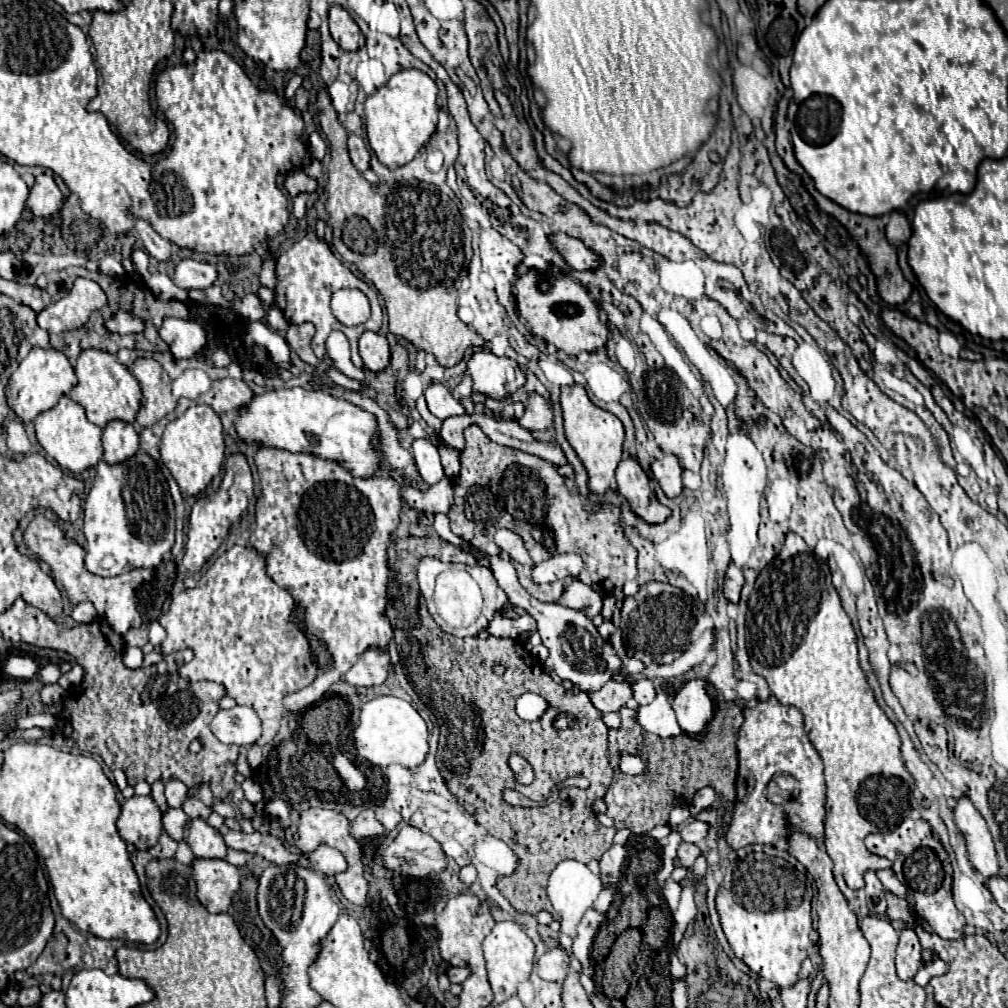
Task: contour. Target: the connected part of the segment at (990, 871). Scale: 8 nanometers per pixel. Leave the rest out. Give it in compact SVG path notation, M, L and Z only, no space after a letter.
M969 798L957 800L953 814L955 814L957 828L963 832L967 840L969 860L975 866L975 870L981 872L985 878L997 876L999 872L997 852L985 818L979 814L979 810L971 804Z

